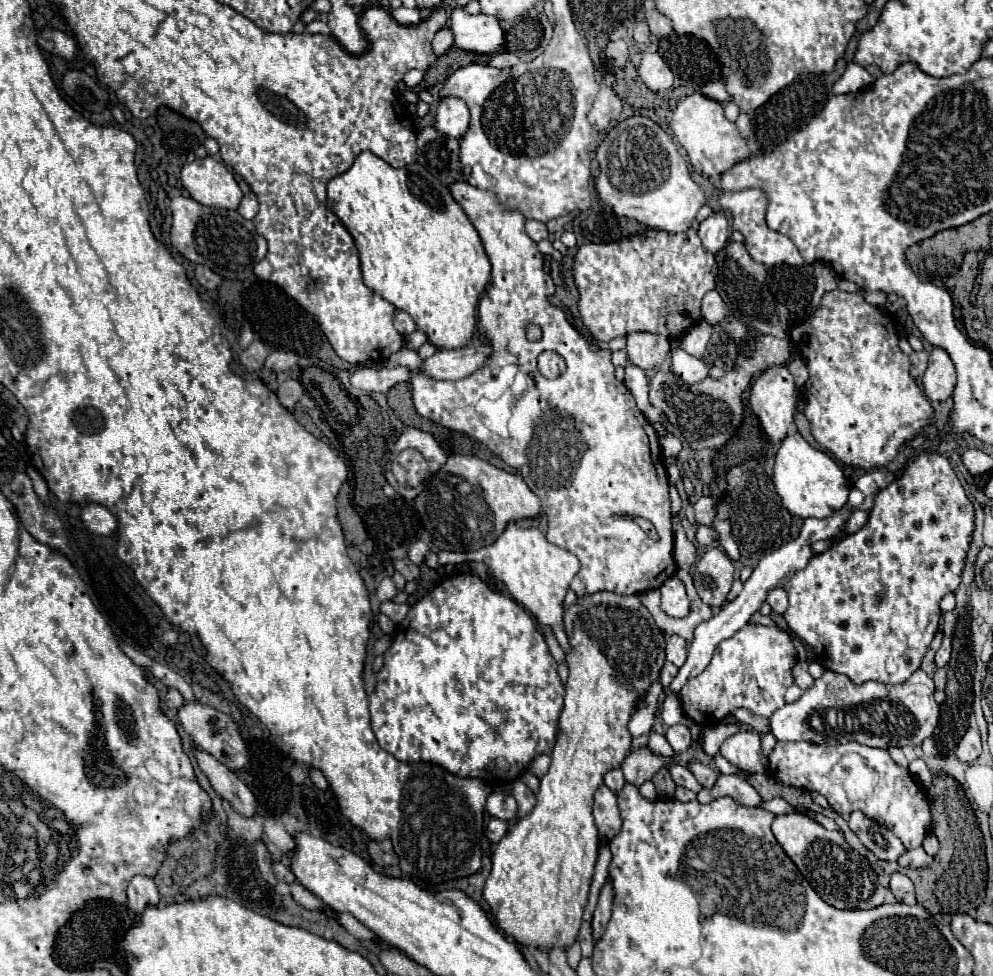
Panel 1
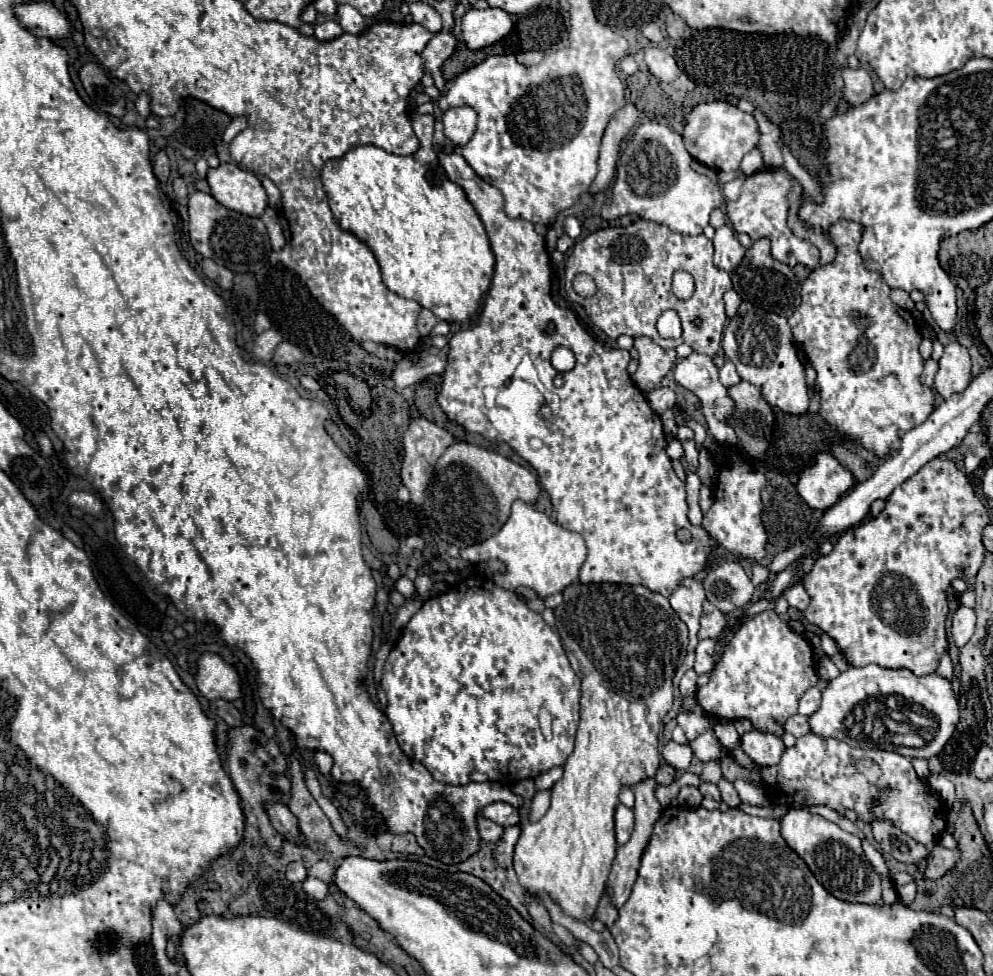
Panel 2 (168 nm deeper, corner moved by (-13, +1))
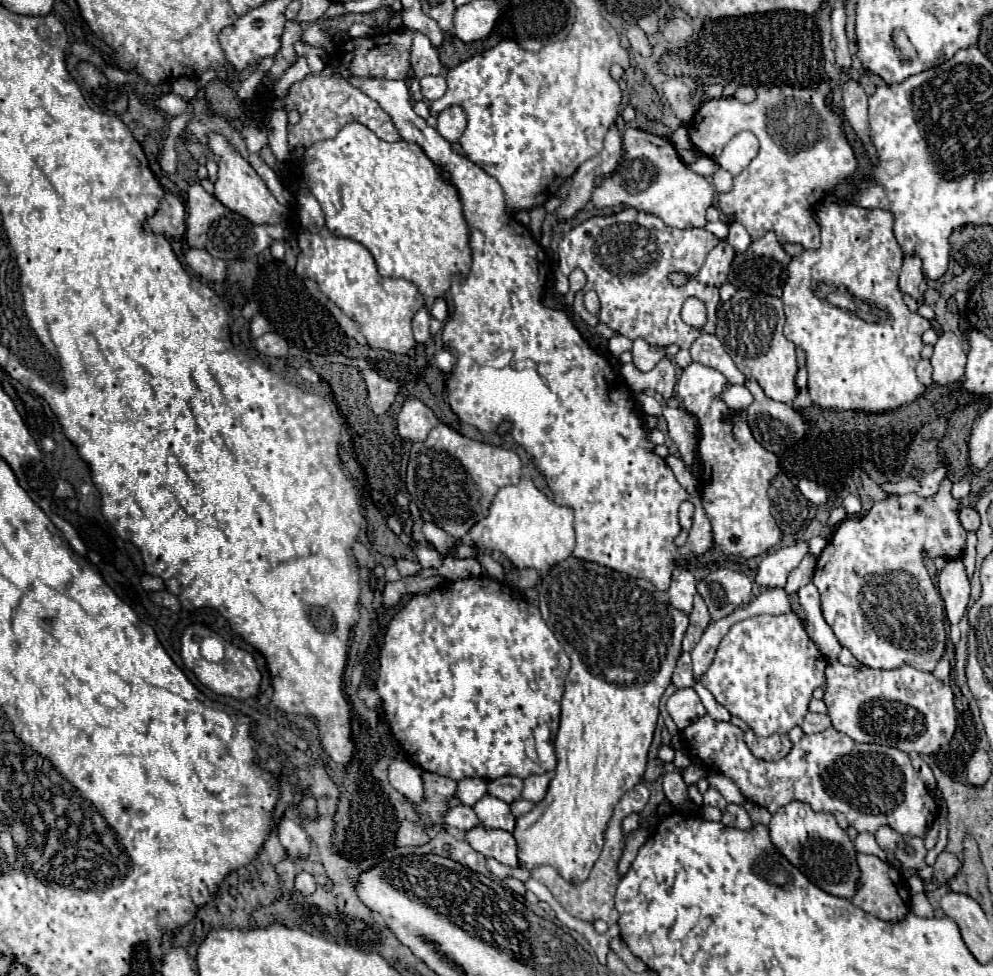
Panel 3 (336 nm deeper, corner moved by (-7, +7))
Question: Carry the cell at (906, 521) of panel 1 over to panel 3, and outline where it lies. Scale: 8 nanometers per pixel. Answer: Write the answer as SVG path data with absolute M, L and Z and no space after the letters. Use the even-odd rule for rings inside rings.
M943 479L939 493L929 499L915 493L891 495L875 503L865 517L841 521L817 559L813 585L821 593L823 617L839 643L865 667L899 669L901 665L911 665L919 671L933 671L945 651L945 607L927 573L921 551L927 549L931 557L945 559L955 559L965 553L965 529L959 523L959 503L951 497L951 485L949 479Z

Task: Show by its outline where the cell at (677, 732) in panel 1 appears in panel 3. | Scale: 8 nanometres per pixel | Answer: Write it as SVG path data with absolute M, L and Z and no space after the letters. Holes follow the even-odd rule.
M693 687L677 689L667 701L667 711L679 731L683 731L691 721L697 721L707 713Z

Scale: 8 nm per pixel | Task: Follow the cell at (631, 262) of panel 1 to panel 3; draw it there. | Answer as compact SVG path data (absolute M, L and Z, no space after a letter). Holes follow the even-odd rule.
M633 207L623 209L621 213L609 215L609 217L591 217L579 225L575 225L569 233L565 233L559 241L559 269L557 269L557 281L555 281L555 289L559 293L567 293L569 289L569 273L573 269L581 269L587 275L587 283L581 291L577 291L575 295L575 303L573 309L581 315L581 319L595 327L599 321L603 321L605 325L609 325L611 329L615 329L617 333L625 335L627 339L635 341L637 337L645 339L649 345L657 345L657 347L667 347L671 343L679 345L681 349L689 349L691 343L701 335L701 333L715 333L715 311L717 311L717 303L719 303L719 289L707 287L697 283L695 275L701 269L701 265L705 263L707 253L719 243L719 239L705 231L705 229L673 229L667 227L659 217L649 215L645 211L637 211ZM681 271L687 275L687 283L681 287L675 287L673 283L669 283L669 275ZM593 289L599 295L601 301L601 313L599 315L591 315L585 305L583 305L583 295ZM687 297L697 297L699 301L705 303L707 307L707 323L697 329L691 327L687 323L683 323L681 319L681 307L687 301Z

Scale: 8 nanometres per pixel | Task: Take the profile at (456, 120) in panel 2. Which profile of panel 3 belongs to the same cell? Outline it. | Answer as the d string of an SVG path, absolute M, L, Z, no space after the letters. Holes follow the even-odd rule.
M457 105L445 109L439 113L437 117L437 131L441 137L445 137L449 143L457 143L459 137L463 135L465 131L465 125L467 125L467 117L465 117L465 111Z

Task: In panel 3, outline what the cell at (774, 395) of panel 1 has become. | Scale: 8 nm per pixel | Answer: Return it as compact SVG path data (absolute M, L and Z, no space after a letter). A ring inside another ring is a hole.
M739 289L729 301L717 307L717 337L723 343L735 365L749 377L755 379L767 397L783 403L793 403L795 393L795 345L783 335L783 303L779 297L753 293Z

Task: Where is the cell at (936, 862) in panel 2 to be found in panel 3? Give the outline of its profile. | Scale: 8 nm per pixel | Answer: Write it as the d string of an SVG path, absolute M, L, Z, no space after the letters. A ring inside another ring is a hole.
M943 851L943 853L937 857L935 865L933 865L933 877L935 877L939 883L949 883L949 881L959 873L959 867L961 867L959 859L957 859L955 855Z

